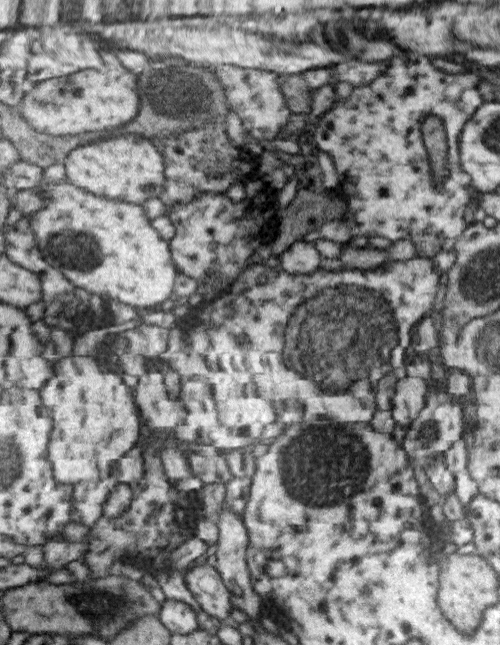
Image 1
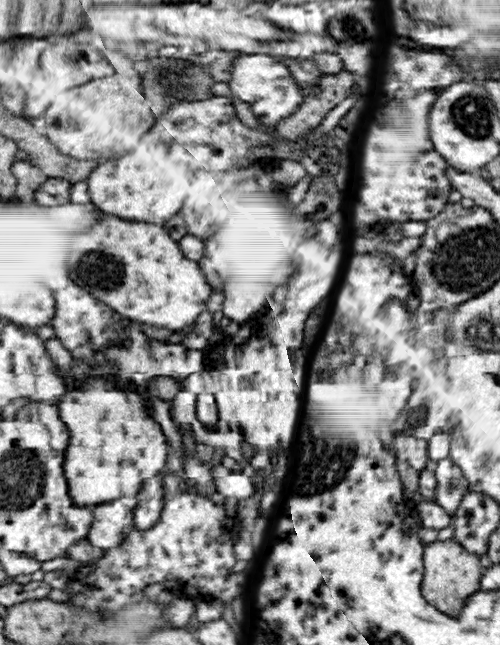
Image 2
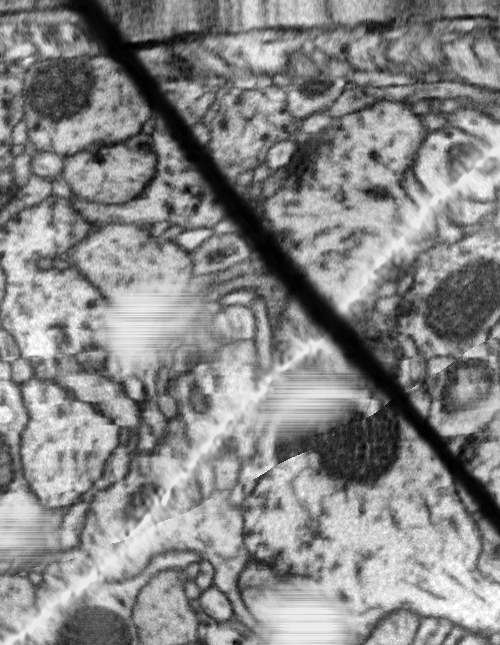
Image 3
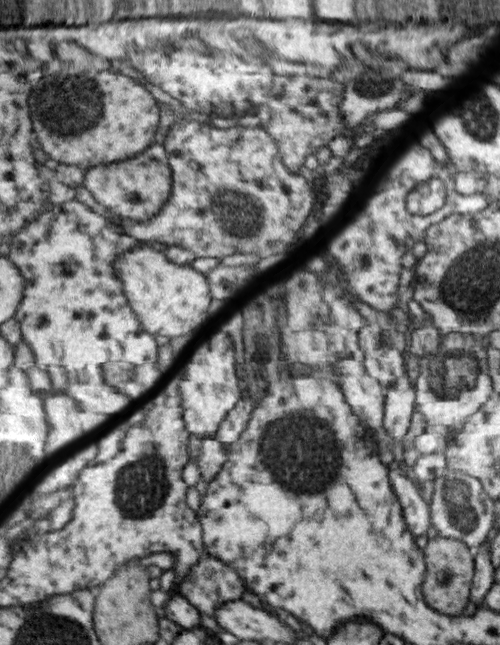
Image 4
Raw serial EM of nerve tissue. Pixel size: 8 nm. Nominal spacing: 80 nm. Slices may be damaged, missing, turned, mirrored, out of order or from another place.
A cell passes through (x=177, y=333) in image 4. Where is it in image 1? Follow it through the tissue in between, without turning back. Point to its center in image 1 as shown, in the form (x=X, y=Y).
(x=109, y=247)

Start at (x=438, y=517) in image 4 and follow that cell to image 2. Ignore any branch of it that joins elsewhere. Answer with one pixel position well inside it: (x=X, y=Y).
(x=452, y=487)

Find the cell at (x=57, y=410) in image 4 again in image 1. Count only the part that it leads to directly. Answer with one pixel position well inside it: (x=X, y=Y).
(x=97, y=420)

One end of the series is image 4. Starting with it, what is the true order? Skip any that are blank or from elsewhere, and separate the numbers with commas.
4, 3, 2, 1

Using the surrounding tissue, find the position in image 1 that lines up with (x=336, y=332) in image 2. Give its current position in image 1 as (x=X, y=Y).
(x=352, y=344)

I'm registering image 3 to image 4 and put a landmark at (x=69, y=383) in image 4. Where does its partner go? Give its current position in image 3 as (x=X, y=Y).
(x=44, y=373)

